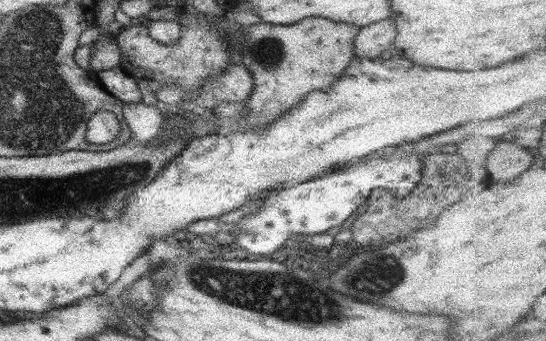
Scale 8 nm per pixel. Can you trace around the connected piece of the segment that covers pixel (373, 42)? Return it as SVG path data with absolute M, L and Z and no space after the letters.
M389 18L359 27L357 33L352 41L355 57L379 57L381 52L392 50L396 36L395 25Z

